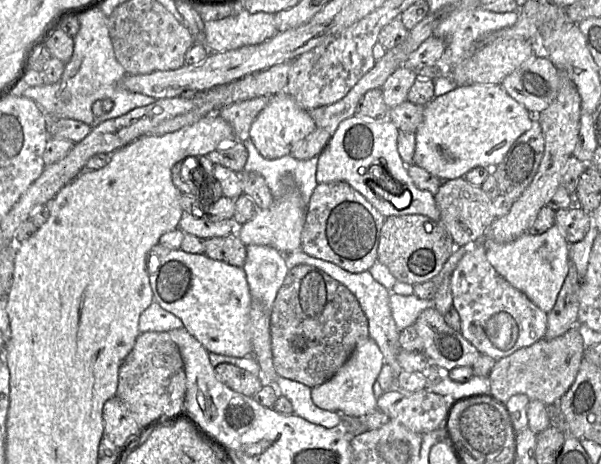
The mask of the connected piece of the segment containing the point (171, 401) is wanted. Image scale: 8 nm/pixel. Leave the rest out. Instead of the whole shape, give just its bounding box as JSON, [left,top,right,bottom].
[116,332,186,425]

